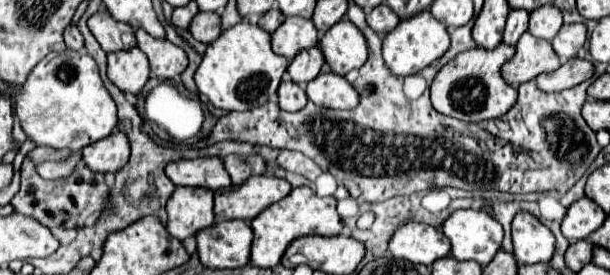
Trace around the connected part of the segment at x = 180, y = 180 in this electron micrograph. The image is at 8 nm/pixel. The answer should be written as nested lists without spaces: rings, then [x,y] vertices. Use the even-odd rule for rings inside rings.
[[[195,158],[195,160],[171,162],[165,168],[165,174],[177,186],[199,186],[213,192],[233,186],[219,158]]]

